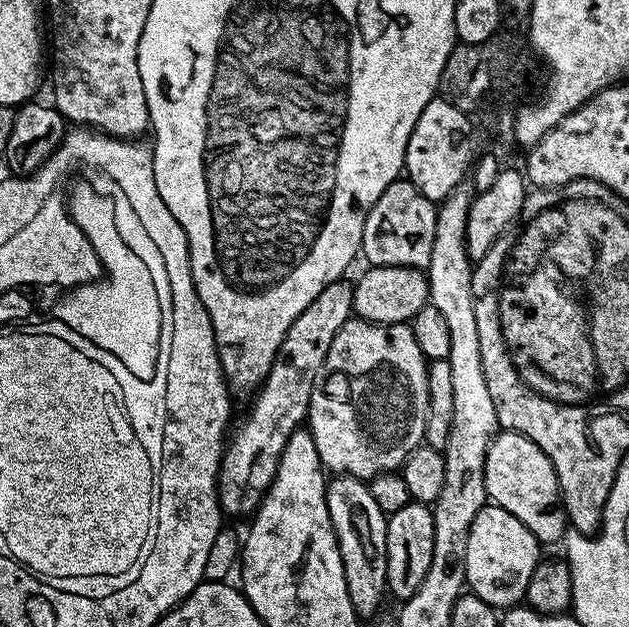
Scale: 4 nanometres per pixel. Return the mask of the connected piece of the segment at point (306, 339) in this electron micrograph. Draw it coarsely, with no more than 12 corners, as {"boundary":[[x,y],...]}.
{"boundary":[[352,283],[293,320],[219,465],[224,515],[254,515],[307,421]]}

